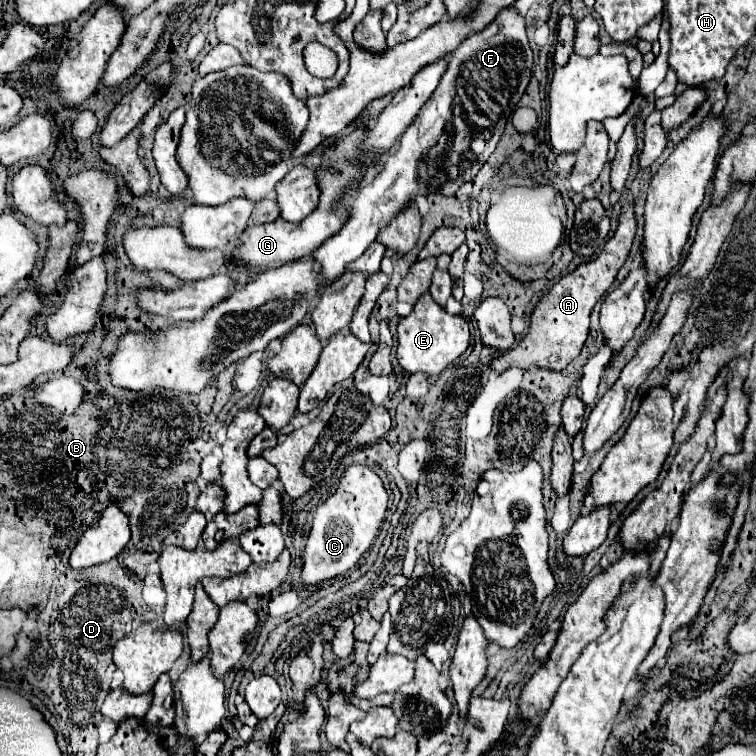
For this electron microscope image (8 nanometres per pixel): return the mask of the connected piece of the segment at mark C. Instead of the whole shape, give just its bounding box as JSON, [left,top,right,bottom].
[300,464,388,586]

